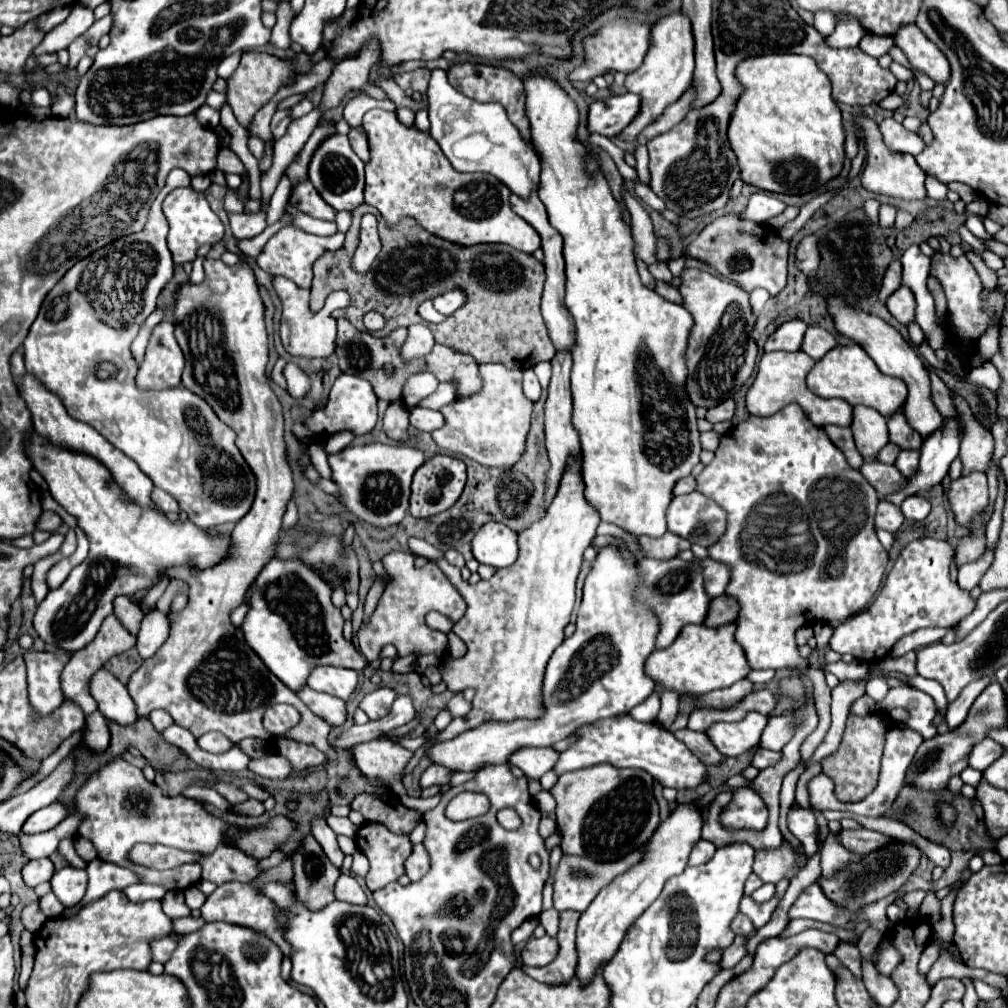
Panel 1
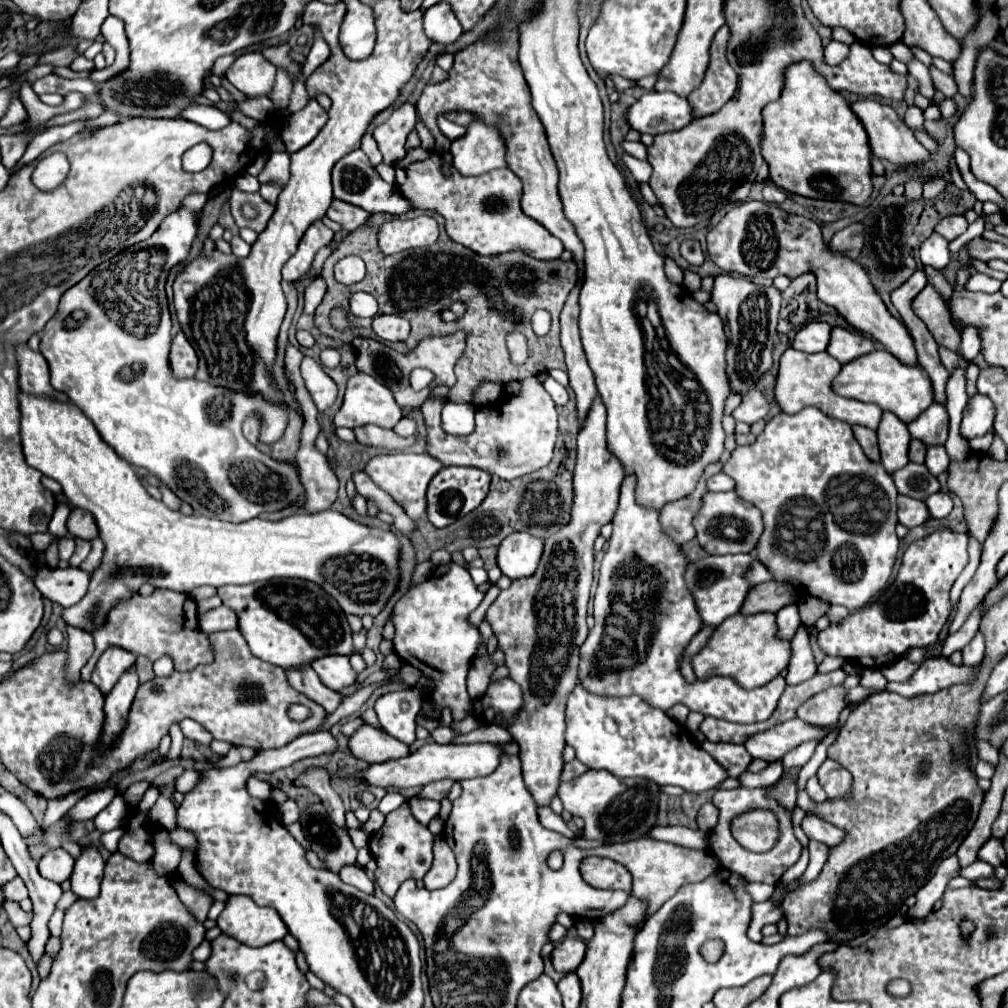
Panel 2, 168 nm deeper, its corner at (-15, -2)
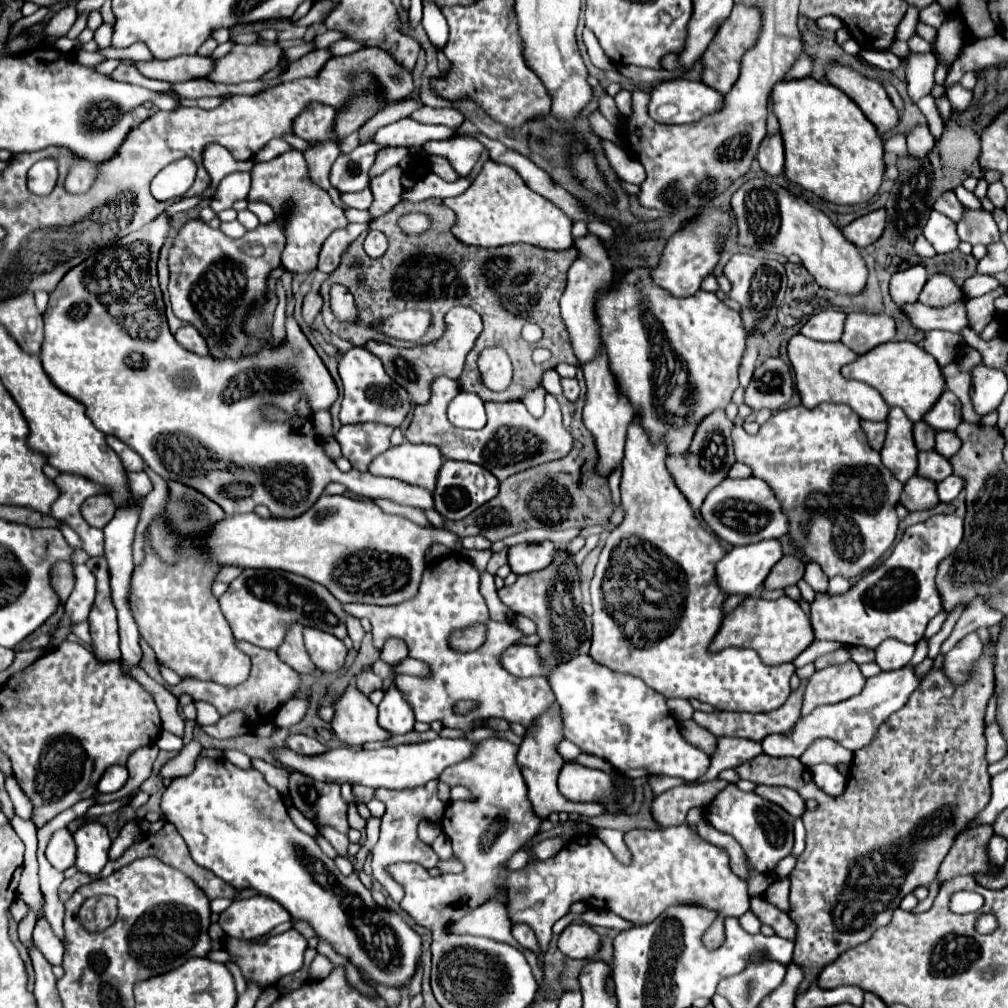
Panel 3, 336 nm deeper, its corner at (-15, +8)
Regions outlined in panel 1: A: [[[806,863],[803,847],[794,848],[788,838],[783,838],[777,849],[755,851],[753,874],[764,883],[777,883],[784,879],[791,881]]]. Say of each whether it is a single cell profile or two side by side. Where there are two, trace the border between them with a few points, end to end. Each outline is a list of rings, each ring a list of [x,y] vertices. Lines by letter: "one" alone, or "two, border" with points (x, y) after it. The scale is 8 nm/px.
A: one

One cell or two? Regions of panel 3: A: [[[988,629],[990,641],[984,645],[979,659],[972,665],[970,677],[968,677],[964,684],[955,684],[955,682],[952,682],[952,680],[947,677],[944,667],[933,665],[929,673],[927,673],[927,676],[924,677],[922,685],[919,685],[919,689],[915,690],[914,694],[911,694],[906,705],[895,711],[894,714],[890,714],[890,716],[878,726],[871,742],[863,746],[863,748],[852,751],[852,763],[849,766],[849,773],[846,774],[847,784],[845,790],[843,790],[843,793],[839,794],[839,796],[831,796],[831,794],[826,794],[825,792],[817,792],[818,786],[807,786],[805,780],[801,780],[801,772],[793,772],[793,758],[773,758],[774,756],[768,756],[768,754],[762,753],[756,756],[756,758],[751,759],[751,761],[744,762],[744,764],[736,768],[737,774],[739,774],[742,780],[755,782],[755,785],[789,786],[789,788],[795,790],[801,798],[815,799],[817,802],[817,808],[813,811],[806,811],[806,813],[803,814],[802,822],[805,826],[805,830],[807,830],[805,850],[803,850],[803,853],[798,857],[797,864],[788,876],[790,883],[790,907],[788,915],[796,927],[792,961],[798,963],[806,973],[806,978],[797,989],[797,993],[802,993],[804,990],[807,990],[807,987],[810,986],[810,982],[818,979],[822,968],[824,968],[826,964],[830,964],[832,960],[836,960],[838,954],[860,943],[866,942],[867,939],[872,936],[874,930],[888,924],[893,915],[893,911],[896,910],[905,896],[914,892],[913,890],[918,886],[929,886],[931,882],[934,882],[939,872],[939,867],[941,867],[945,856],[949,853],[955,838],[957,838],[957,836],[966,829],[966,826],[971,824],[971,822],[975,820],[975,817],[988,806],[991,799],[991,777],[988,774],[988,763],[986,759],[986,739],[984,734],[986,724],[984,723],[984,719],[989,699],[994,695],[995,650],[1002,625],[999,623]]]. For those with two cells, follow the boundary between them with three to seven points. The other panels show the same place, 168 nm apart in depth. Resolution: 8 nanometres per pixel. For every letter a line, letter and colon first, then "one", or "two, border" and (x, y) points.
A: one

